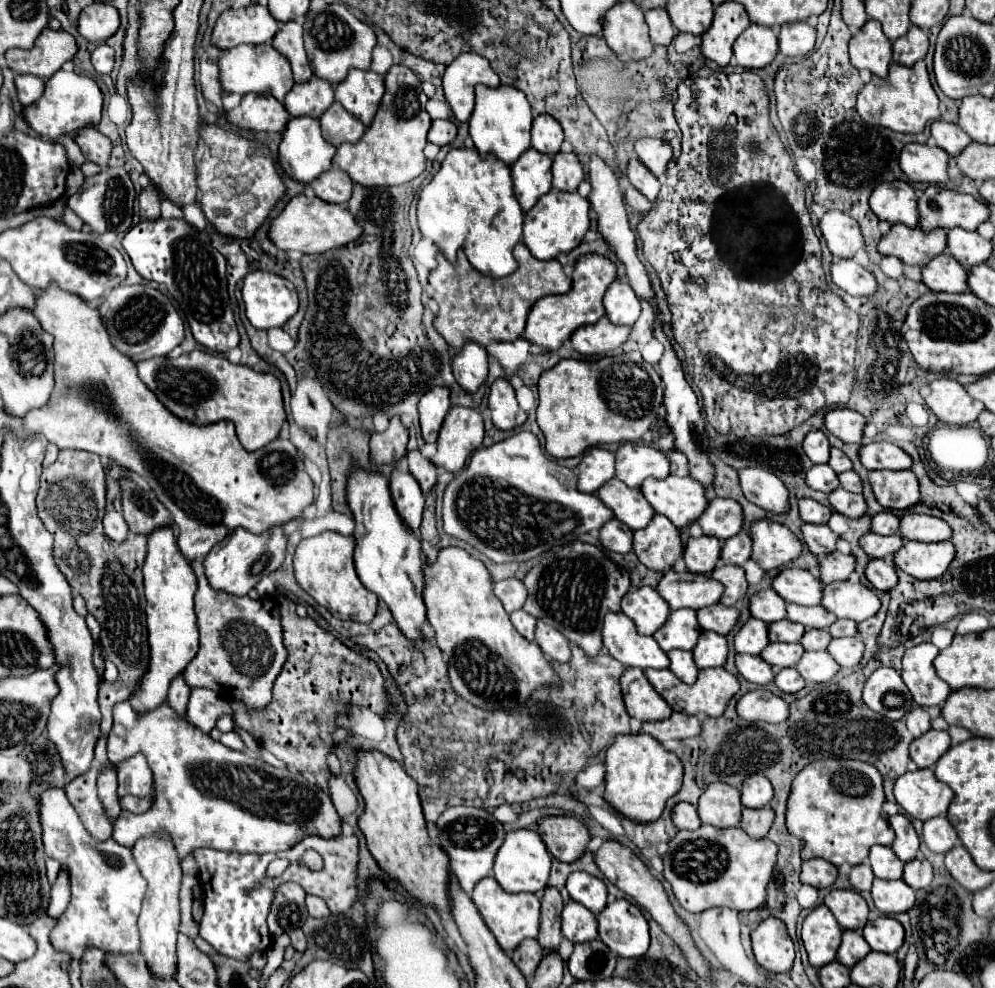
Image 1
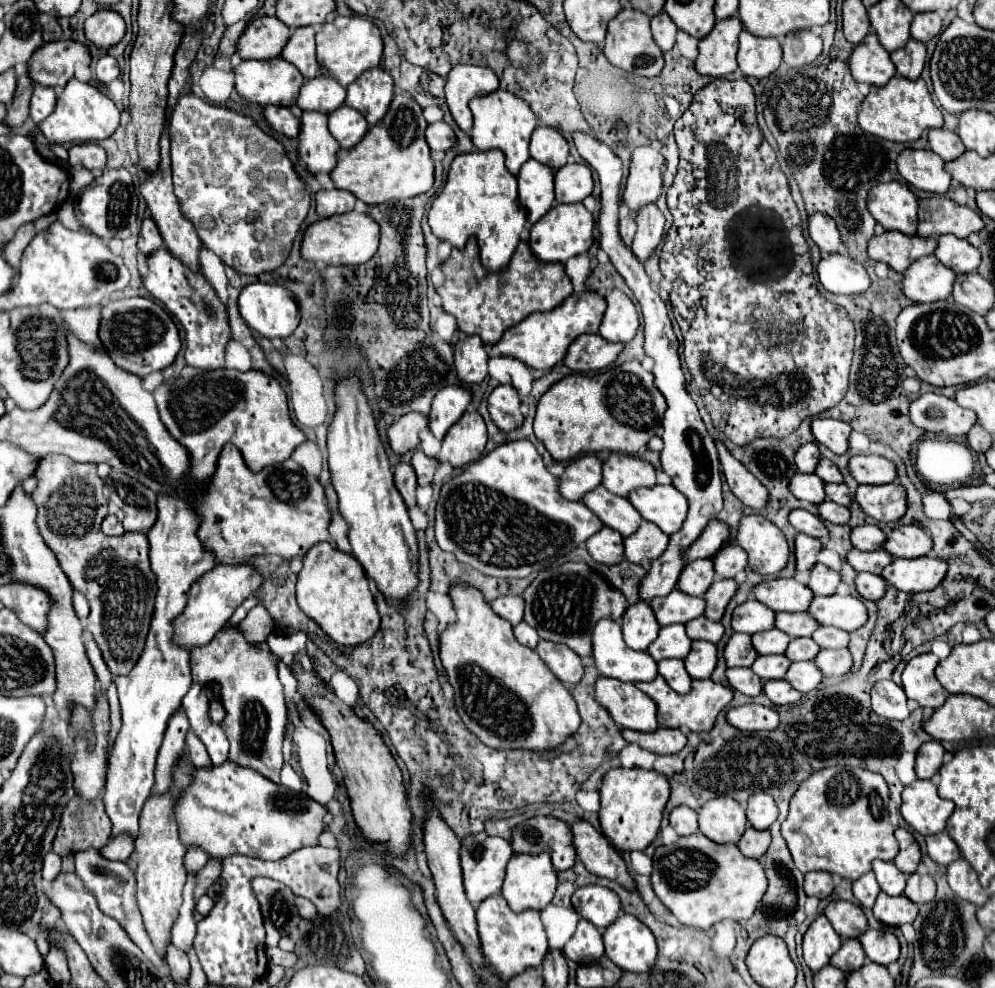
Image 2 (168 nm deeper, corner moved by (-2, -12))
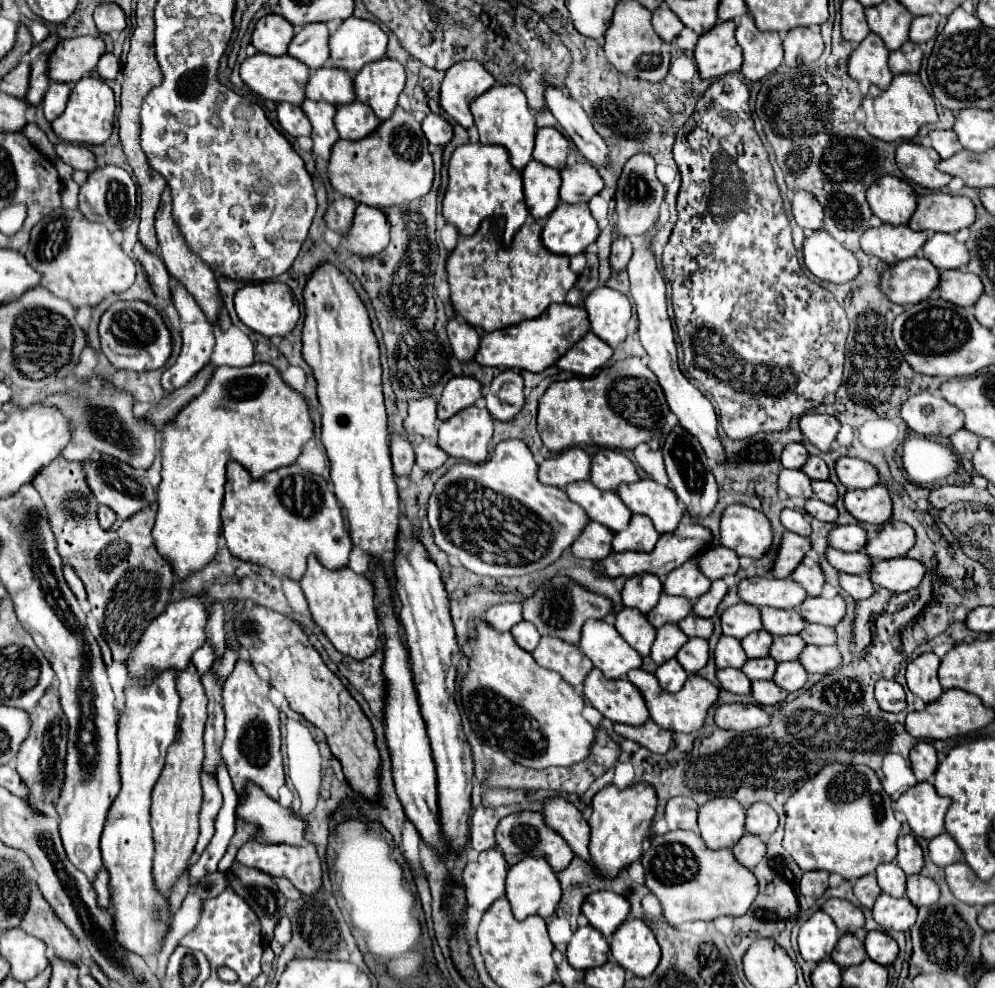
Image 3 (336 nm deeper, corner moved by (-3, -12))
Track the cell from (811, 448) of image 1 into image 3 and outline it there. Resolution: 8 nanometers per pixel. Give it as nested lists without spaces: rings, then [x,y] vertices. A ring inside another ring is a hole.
[[[788,444],[784,448],[784,454],[782,454],[782,466],[792,468],[792,470],[800,470],[806,464],[808,456],[810,454],[804,448],[804,444]]]

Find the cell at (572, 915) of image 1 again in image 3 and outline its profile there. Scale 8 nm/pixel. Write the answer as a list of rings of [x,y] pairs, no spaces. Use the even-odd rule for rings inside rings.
[[[584,926],[572,934],[572,940],[568,942],[566,958],[572,968],[588,970],[608,962],[608,954],[610,948],[606,938],[596,928]]]

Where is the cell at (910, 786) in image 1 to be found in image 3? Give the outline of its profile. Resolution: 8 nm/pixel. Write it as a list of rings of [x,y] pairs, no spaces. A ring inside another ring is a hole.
[[[918,782],[898,798],[898,810],[904,814],[914,836],[928,840],[944,832],[948,808],[950,798],[938,796],[930,782]]]

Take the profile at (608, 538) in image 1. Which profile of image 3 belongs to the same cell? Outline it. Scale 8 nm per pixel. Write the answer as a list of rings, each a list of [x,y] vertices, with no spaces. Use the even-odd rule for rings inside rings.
[[[590,522],[580,538],[572,544],[572,552],[578,558],[590,558],[590,560],[604,560],[608,554],[612,554],[612,532],[596,522]]]

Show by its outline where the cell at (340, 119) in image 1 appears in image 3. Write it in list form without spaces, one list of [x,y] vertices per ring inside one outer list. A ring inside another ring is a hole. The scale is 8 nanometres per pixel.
[[[354,100],[354,102],[342,104],[338,108],[338,112],[334,116],[334,124],[336,124],[340,138],[362,140],[368,134],[372,134],[372,130],[376,130],[380,120],[376,118],[376,114],[372,114],[370,106],[364,106],[362,102]]]

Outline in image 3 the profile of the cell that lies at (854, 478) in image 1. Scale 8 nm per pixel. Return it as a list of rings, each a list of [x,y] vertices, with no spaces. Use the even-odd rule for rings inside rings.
[[[812,480],[812,490],[814,490],[814,498],[818,498],[822,502],[836,504],[836,500],[838,500],[838,490],[830,480],[824,480],[824,482]]]

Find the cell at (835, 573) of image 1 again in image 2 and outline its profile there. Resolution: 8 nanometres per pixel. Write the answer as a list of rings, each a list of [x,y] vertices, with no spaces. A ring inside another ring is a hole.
[[[815,564],[811,570],[809,570],[811,578],[809,578],[809,588],[815,596],[831,596],[835,594],[835,588],[837,584],[841,582],[841,576],[839,572],[823,566],[823,564]]]

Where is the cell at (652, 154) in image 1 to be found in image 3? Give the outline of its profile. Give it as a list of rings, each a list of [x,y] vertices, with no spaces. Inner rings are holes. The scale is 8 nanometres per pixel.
[[[638,152],[636,156],[632,156],[624,170],[622,176],[618,180],[618,190],[616,190],[616,214],[618,214],[618,230],[622,236],[638,236],[644,234],[652,228],[654,220],[658,218],[660,212],[660,204],[664,200],[664,188],[660,184],[660,180],[654,174],[656,162],[650,154],[646,152]]]

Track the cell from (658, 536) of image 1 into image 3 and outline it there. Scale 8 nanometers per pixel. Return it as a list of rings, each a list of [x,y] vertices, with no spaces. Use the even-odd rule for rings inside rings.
[[[634,514],[630,526],[626,530],[614,534],[612,548],[614,550],[626,550],[626,552],[628,550],[650,552],[650,550],[654,550],[658,538],[660,538],[660,534],[654,530],[652,520],[648,520],[640,514]]]

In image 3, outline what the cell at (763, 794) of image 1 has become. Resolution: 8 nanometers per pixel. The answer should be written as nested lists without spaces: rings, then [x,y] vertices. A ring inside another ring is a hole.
[[[754,802],[746,810],[746,832],[768,838],[778,828],[778,816],[766,802]]]

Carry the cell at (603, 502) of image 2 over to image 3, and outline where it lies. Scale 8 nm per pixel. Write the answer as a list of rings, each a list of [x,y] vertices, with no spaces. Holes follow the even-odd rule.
[[[572,482],[572,486],[566,488],[566,494],[572,498],[572,502],[580,504],[590,520],[604,524],[612,532],[624,530],[630,520],[632,512],[628,506],[618,498],[614,492],[602,492],[592,482]]]

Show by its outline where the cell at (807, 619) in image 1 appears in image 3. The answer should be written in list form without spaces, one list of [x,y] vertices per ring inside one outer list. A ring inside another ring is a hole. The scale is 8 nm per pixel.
[[[760,608],[764,630],[776,636],[800,634],[806,626],[804,618],[796,610],[778,610],[778,608]]]

